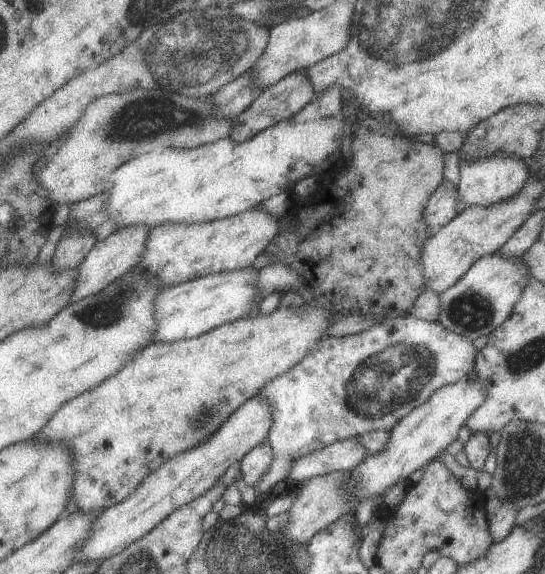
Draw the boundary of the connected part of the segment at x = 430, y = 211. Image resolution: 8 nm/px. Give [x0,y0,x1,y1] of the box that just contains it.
[423,179,458,230]

